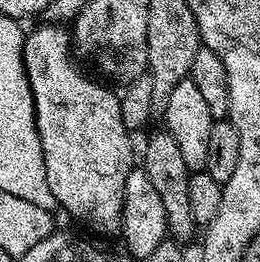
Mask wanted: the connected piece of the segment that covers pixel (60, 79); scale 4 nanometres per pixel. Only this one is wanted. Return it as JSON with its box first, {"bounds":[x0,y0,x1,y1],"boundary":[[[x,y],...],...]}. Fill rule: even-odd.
{"bounds":[23,21,133,235],"boundary":[[[50,21],[44,22],[44,27],[35,27],[32,31],[26,32],[23,41],[23,60],[25,61],[25,69],[29,77],[29,85],[33,89],[33,101],[35,102],[35,124],[37,125],[37,133],[41,137],[41,149],[45,157],[45,177],[49,177],[49,189],[53,189],[53,197],[56,204],[60,208],[64,207],[69,214],[75,219],[80,219],[87,227],[92,227],[95,231],[100,231],[103,235],[111,235],[120,230],[123,222],[123,198],[125,197],[125,181],[129,177],[129,173],[133,169],[131,163],[131,139],[132,136],[127,130],[127,126],[121,121],[121,105],[119,104],[120,96],[114,95],[110,91],[110,86],[104,85],[102,82],[94,83],[77,64],[71,60],[73,56],[73,35],[66,26]]]}

